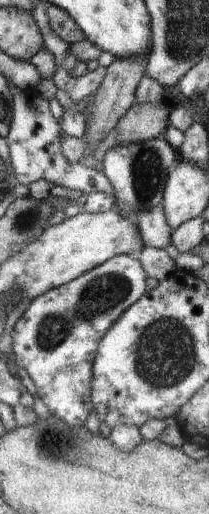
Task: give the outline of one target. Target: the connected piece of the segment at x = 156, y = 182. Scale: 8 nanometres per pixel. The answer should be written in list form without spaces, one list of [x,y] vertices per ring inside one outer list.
[[[164,137],[145,142],[114,144],[104,156],[102,172],[113,186],[113,192],[117,198],[114,204],[115,210],[137,223],[139,212],[149,210],[153,206],[161,207],[168,173],[177,168],[181,160],[177,149],[173,148]]]

